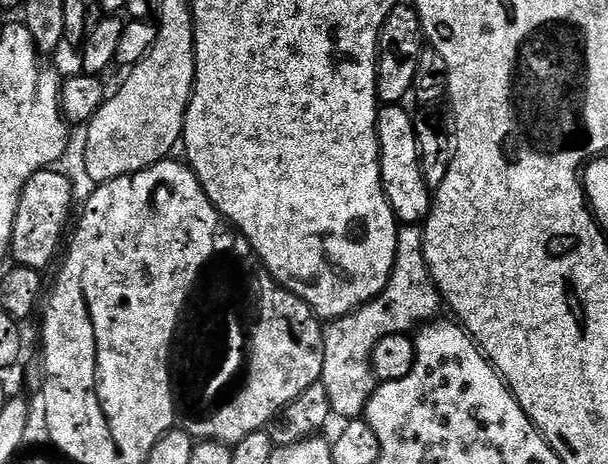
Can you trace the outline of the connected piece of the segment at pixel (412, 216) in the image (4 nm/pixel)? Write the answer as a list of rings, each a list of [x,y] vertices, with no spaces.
[[[385,106],[377,113],[377,137],[381,143],[381,181],[389,199],[389,205],[398,221],[405,226],[417,226],[429,219],[431,188],[425,185],[426,173],[421,171],[422,149],[419,147],[419,132],[413,129],[413,120],[401,106]]]

